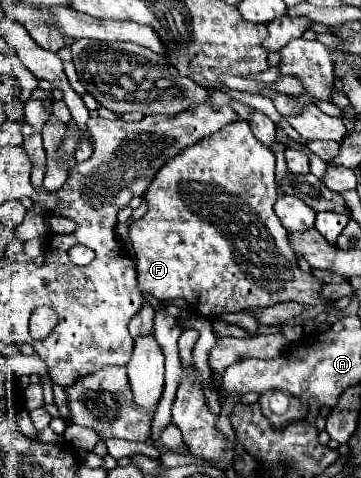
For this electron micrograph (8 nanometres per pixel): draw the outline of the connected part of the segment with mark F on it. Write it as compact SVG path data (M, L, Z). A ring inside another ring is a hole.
M238 120L232 122L228 126L224 126L224 130L212 134L212 138L204 138L200 140L196 146L190 146L188 150L182 150L176 158L168 160L168 164L164 166L164 170L160 170L154 178L154 182L150 184L148 192L144 194L144 200L148 202L148 212L136 220L134 224L130 224L128 228L128 236L130 236L130 244L136 250L138 256L138 288L142 294L150 294L158 300L176 300L176 298L186 298L200 316L210 316L210 314L222 314L222 312L238 312L238 310L246 310L246 308L266 308L266 306L274 306L280 302L288 302L294 300L298 304L314 304L314 300L310 300L312 296L318 296L320 284L316 282L316 278L312 274L304 274L298 268L296 256L292 254L290 246L288 246L288 230L284 230L282 222L276 218L274 214L274 202L278 200L276 194L276 184L274 184L274 154L270 148L266 148L262 142L256 140L256 136L252 134L248 122Z

